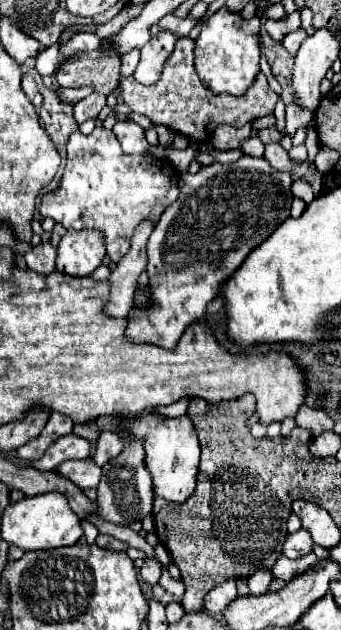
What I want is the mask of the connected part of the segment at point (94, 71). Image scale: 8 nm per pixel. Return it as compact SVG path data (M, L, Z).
M98 49L90 53L78 53L66 59L62 65L58 65L56 83L60 87L94 87L98 93L110 95L120 83L120 65L122 57L116 57L116 53L104 53L104 57L100 57Z

